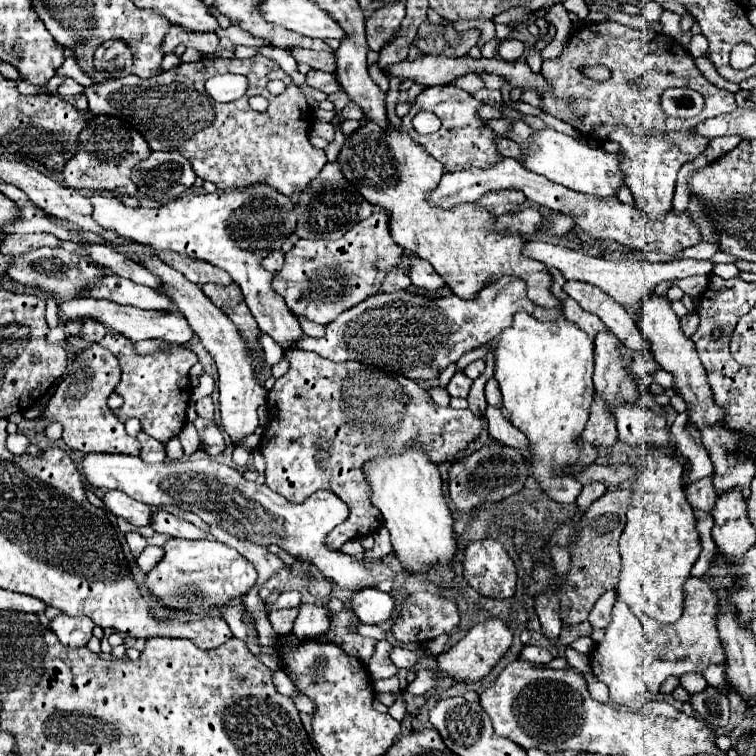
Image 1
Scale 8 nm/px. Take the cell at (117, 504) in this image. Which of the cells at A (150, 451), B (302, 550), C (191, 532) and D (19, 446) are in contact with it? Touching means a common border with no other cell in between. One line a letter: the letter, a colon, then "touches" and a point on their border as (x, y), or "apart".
A: apart
B: touches (132, 497)
C: touches (151, 516)
D: apart

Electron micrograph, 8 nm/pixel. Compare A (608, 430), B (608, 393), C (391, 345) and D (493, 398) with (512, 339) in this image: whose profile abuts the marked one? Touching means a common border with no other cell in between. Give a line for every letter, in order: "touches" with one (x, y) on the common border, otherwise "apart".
A: touches (586, 424)
B: touches (593, 367)
C: touches (513, 319)
D: touches (499, 389)

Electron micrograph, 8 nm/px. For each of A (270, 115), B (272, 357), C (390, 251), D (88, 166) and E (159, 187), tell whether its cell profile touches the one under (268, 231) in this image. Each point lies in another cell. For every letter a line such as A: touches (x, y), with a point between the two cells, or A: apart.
A: touches (257, 183)
B: touches (273, 340)
C: touches (282, 298)
D: touches (106, 194)
E: touches (176, 198)

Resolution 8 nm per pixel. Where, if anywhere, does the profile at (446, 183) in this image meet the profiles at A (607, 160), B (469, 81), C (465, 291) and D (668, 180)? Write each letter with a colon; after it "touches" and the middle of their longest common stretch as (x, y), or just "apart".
A: touches (562, 184)
B: apart
C: touches (442, 208)
D: touches (648, 217)

